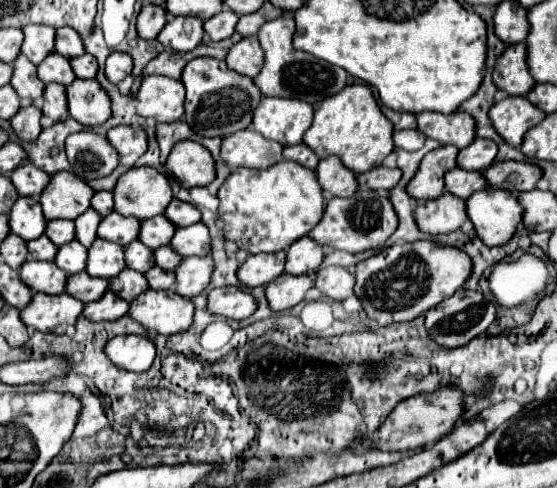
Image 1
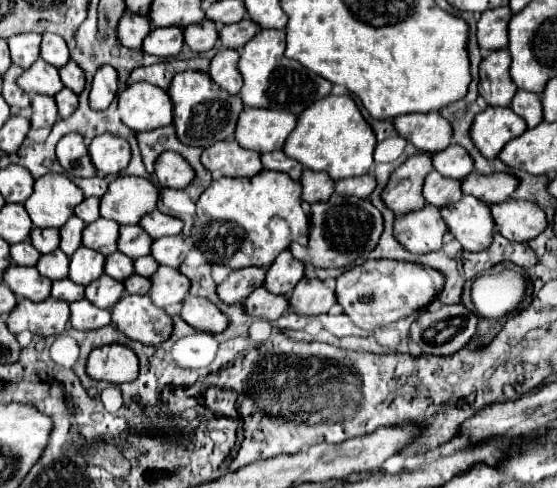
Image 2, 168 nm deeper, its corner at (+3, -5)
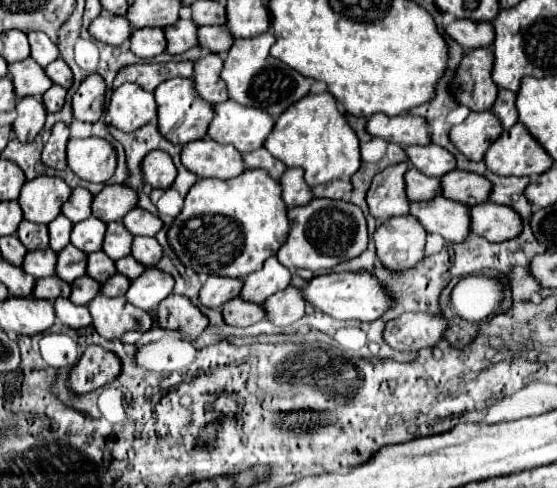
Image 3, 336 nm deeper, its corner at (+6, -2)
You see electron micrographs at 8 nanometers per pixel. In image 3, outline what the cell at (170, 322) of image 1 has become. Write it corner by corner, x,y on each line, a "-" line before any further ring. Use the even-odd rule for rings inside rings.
98,294
98,298
94,298
94,302
88,304
88,310
92,314
92,324
96,332
108,340
120,338
132,330
148,332
154,324
150,312
138,310
124,296
108,298

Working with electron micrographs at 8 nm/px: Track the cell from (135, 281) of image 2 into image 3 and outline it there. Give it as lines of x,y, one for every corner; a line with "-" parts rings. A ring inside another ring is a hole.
114,274
114,278
110,278
102,286
102,294
106,294
106,296
124,296
128,288
130,288
130,278
126,278
124,274

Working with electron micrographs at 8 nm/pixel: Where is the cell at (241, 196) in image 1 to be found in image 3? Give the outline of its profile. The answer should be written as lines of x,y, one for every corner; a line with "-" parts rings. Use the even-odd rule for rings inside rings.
262,168
244,170
240,176
232,180
218,180
218,178
204,178
190,188
184,210
178,216
184,226
170,226
168,240
182,260
184,266
192,266
196,274
210,274
210,276
230,276
230,278
244,278
250,272
256,272
264,266
264,260
274,256
278,248
286,242
290,232
288,208
282,202
282,186
278,180
270,178
270,174

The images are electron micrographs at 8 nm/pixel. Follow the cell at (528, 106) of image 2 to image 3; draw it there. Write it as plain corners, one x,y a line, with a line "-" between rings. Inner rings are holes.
500,90
498,92
498,98
496,98
496,104
492,108
498,118
502,120
502,126
506,130
510,130
516,122
518,122
518,110
516,110
516,94
510,92
510,90

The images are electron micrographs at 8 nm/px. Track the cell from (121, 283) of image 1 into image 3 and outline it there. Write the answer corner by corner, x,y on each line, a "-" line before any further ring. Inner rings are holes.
86,274
86,276
78,278
78,280
72,284
70,300
72,300
74,304
78,304
78,306
86,306
86,304
90,304
90,302
96,298
96,294
100,294
100,288
102,288
102,284

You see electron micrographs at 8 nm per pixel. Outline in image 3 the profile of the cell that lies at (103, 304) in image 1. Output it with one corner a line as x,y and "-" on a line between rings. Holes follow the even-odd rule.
58,298
54,300
54,310
56,310
56,318
70,326
70,328
84,328
92,324
92,316
88,312
86,306
76,306
72,304
68,298

